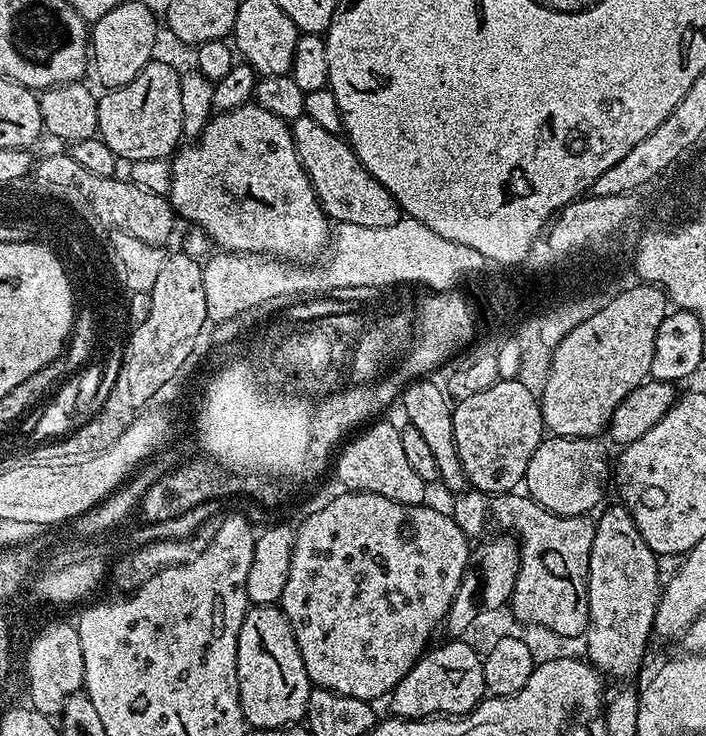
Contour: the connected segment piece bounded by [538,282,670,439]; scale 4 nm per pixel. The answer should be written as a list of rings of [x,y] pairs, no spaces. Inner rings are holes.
[[[643,282],[633,285],[625,292],[617,291],[598,314],[574,326],[551,349],[549,378],[545,392],[538,399],[544,427],[552,436],[599,437],[607,429],[618,402],[649,379],[654,338],[658,338],[658,326],[662,326],[662,318],[668,315],[670,304],[663,288]]]

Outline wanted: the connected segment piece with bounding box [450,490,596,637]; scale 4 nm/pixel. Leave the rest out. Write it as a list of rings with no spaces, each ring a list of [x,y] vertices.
[[[464,490],[455,497],[456,500],[450,507],[450,515],[456,524],[464,531],[464,535],[469,538],[476,538],[481,535],[480,531],[484,528],[484,519],[489,516],[494,523],[497,524],[497,529],[510,530],[511,535],[515,536],[520,546],[520,573],[516,579],[516,585],[512,591],[510,601],[510,609],[524,624],[541,624],[548,632],[553,632],[556,636],[580,636],[583,637],[588,630],[588,619],[590,618],[590,606],[588,605],[588,567],[590,566],[590,552],[594,546],[594,534],[596,533],[596,520],[591,515],[580,516],[559,516],[558,513],[552,513],[543,508],[538,501],[532,499],[528,494],[522,494],[519,491],[513,490],[510,492],[502,492],[499,494],[489,494],[487,492],[478,492],[475,490]]]

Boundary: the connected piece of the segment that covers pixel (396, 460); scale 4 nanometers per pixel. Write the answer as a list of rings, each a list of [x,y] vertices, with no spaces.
[[[377,419],[361,427],[339,449],[334,460],[336,476],[344,483],[343,487],[350,492],[382,494],[382,498],[390,498],[405,506],[423,504],[429,499],[427,497],[430,492],[429,485],[425,484],[422,478],[418,478],[418,473],[410,467],[402,446],[400,428],[384,419]]]

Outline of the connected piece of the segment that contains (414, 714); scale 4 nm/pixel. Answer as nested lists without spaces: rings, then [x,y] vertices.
[[[452,638],[449,644],[437,643],[429,647],[420,660],[407,674],[398,682],[398,686],[392,689],[390,701],[392,700],[393,717],[401,720],[423,720],[433,716],[465,716],[470,710],[474,710],[481,700],[485,699],[486,689],[484,687],[484,662],[481,653],[475,652],[465,641],[460,638]]]

